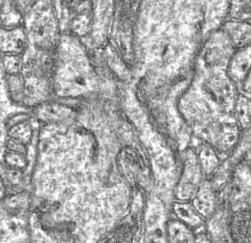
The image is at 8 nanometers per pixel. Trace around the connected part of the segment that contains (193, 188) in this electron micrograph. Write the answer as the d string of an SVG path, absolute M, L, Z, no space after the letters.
M188 148L182 153L183 171L174 190L177 202L190 201L196 194L199 184L205 179L202 173L197 151Z

